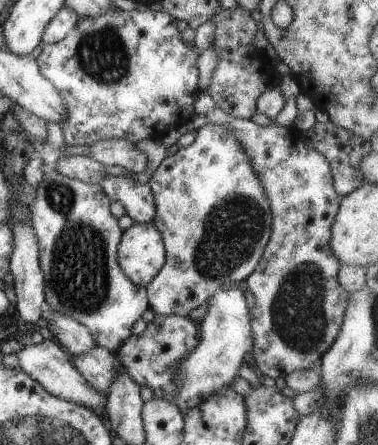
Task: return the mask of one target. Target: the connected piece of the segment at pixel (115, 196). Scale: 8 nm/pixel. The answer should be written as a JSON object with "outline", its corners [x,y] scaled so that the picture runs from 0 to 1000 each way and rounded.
{"outline":[[[347,389],[331,400],[283,393],[265,418],[294,452],[317,452],[328,461],[333,481],[357,501],[399,499],[413,476],[405,427],[392,411],[357,416],[347,396]]]}

